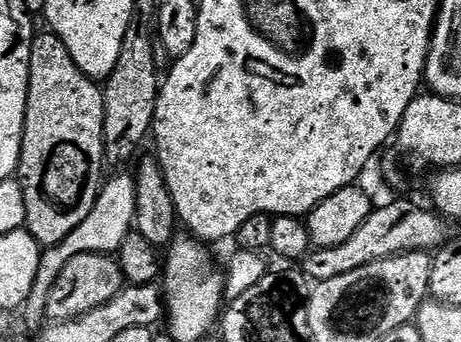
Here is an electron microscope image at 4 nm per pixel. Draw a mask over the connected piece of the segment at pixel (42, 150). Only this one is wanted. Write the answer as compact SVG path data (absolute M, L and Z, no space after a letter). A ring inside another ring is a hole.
M53 33L36 34L29 57L27 112L17 178L25 193L26 230L44 248L65 241L97 201L105 182L103 88L69 57Z

